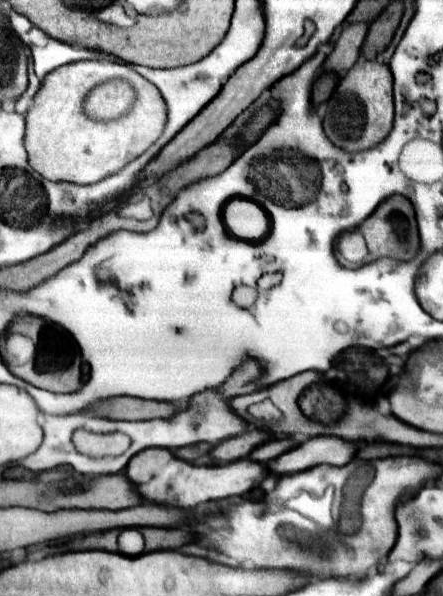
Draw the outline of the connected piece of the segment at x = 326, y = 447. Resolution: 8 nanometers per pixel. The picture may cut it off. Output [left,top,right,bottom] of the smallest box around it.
[267,437,357,475]

